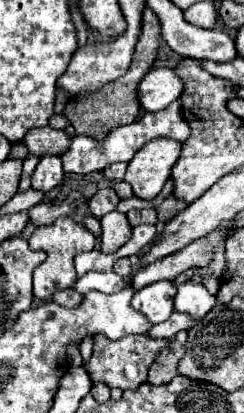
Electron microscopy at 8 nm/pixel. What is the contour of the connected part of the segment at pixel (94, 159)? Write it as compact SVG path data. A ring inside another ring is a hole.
M181 100L171 102L167 108L163 108L159 112L145 112L133 124L113 128L111 132L107 132L103 136L103 140L95 140L95 138L85 136L85 134L83 136L73 136L71 146L61 154L63 170L65 172L77 172L77 174L89 174L89 172L95 172L95 170L103 170L113 162L129 162L133 158L133 154L145 142L149 142L153 138L161 138L161 136L169 136L169 138L175 138L179 142L185 142L191 136L191 128L189 128L187 120L181 114Z

